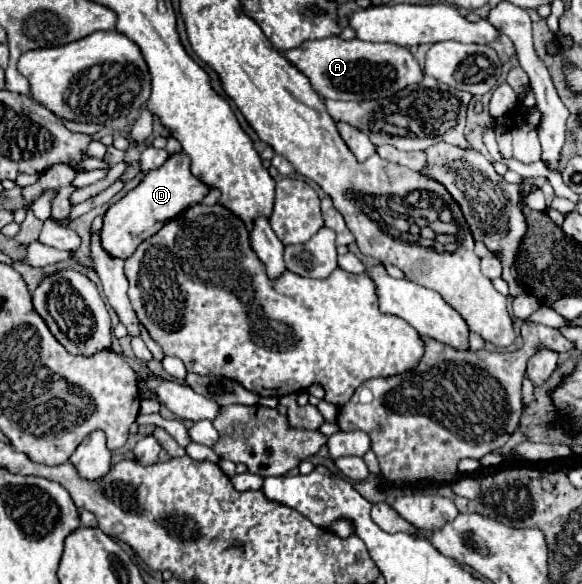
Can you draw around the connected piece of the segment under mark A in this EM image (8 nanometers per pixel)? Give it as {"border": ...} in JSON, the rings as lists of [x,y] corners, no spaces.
{"border":[[[331,36],[323,40],[309,40],[299,48],[285,52],[283,56],[311,80],[313,90],[321,98],[355,102],[381,100],[385,96],[395,96],[403,88],[423,80],[423,70],[415,56],[407,48],[389,42],[373,44],[359,38],[341,40],[339,36]]]}

